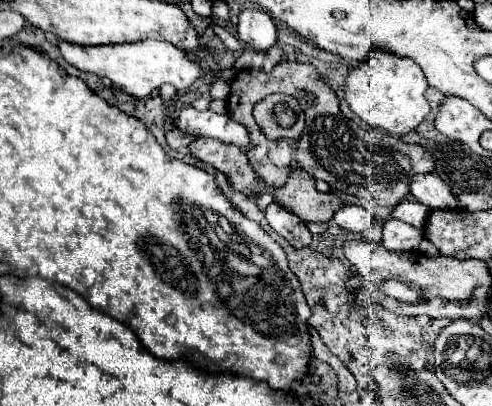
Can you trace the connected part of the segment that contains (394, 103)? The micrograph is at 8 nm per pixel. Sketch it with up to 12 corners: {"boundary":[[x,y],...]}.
{"boundary":[[375,47],[345,99],[371,127],[413,131],[431,111],[421,67]]}

